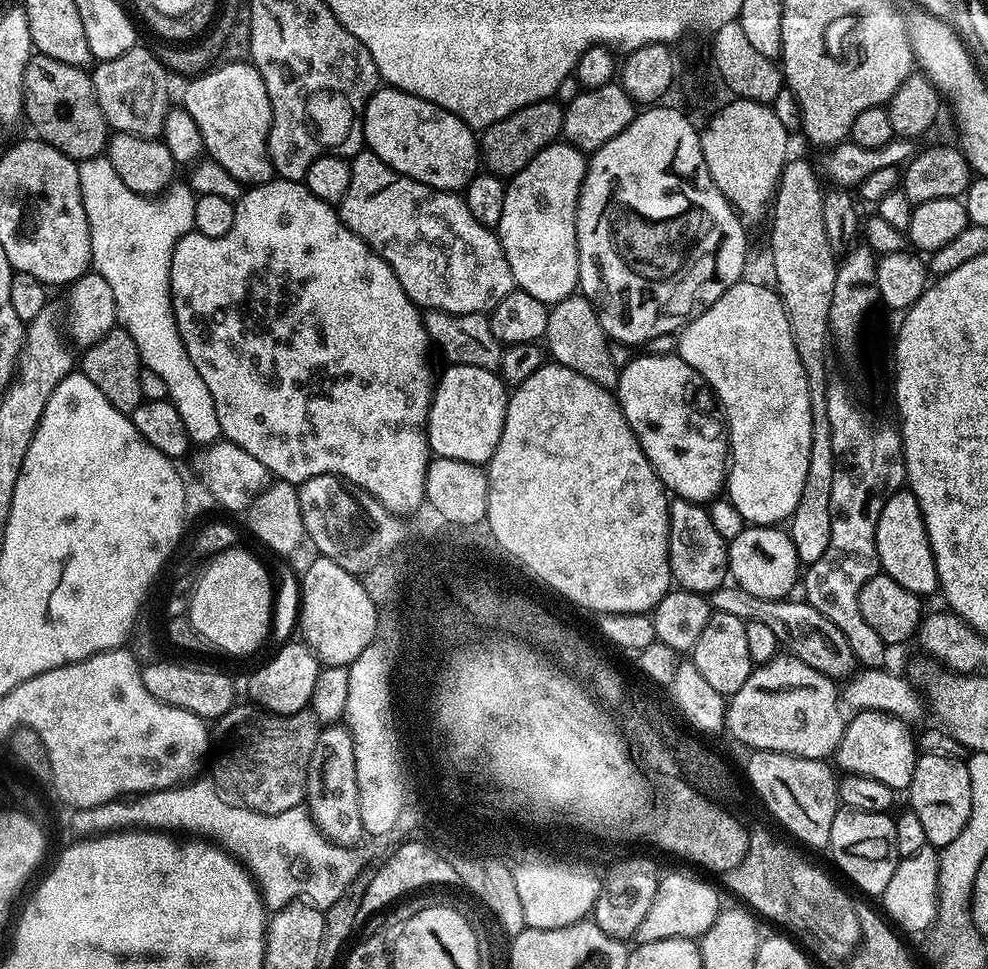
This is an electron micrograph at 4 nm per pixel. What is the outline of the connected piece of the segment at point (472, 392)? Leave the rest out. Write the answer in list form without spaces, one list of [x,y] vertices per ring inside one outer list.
[[[448,364],[445,372],[439,373],[434,384],[432,405],[428,411],[428,447],[433,457],[458,458],[462,462],[487,465],[498,446],[498,438],[502,438],[502,426],[506,418],[506,406],[510,395],[503,379],[496,372],[482,370],[478,366],[462,366]]]

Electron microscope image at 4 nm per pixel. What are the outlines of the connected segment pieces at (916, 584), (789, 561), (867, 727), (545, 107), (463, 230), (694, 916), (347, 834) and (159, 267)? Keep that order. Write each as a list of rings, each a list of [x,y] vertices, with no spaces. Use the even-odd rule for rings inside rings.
[[[898,491],[888,499],[886,506],[882,506],[882,514],[878,514],[876,549],[883,575],[894,578],[898,586],[906,586],[906,590],[921,598],[937,591],[940,579],[934,554],[926,534],[922,510],[912,492]]]
[[[744,526],[744,529],[728,540],[728,571],[734,584],[746,590],[748,594],[756,595],[758,598],[770,600],[782,600],[789,595],[792,587],[797,587],[798,577],[802,572],[802,565],[796,551],[791,535],[783,532],[780,526]]]
[[[857,711],[847,721],[834,760],[844,767],[845,773],[854,772],[866,778],[878,778],[893,790],[906,790],[914,778],[914,766],[918,759],[918,744],[907,723],[888,712]]]
[[[555,99],[534,102],[530,106],[522,106],[522,110],[514,110],[506,118],[494,122],[489,128],[483,129],[478,136],[478,151],[483,167],[491,175],[511,178],[546,146],[557,143],[564,131],[564,110]]]
[[[367,150],[351,157],[350,163],[350,190],[346,190],[340,199],[340,220],[391,266],[398,282],[402,282],[402,290],[406,290],[417,308],[433,308],[450,314],[488,314],[494,306],[498,306],[498,302],[502,302],[502,298],[506,298],[506,294],[513,292],[510,262],[506,262],[499,235],[493,229],[482,226],[482,222],[470,214],[470,206],[463,195],[414,182],[414,178],[398,174],[398,170],[386,166],[382,158]]]
[[[672,872],[669,876],[661,875],[656,882],[654,902],[650,902],[650,910],[646,910],[646,918],[642,918],[634,937],[637,945],[682,938],[696,940],[704,936],[706,930],[713,925],[717,914],[722,911],[720,896],[712,884],[699,880],[696,876],[687,876],[684,872]]]
[[[328,726],[319,733],[310,758],[306,809],[321,835],[342,848],[352,848],[366,833],[362,826],[362,814],[358,814],[358,782],[354,770],[354,748],[347,727]]]
[[[104,154],[79,161],[78,178],[92,243],[91,267],[99,276],[106,278],[106,282],[110,282],[110,290],[114,290],[119,327],[125,328],[130,338],[134,338],[134,346],[138,346],[141,365],[154,370],[154,374],[160,375],[162,382],[166,382],[168,399],[178,410],[182,423],[186,425],[189,441],[196,443],[197,440],[197,445],[200,446],[216,443],[221,439],[218,410],[214,410],[214,398],[206,386],[206,381],[202,379],[202,374],[198,374],[194,362],[190,362],[190,354],[186,354],[186,346],[180,337],[172,309],[172,283],[170,282],[172,255],[178,241],[186,233],[193,231],[196,193],[184,182],[180,184],[172,182],[159,195],[135,193],[126,186],[125,182],[122,182],[122,178],[118,176],[107,155]]]

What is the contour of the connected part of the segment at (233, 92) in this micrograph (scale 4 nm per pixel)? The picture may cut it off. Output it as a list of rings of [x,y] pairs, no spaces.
[[[251,62],[223,64],[185,83],[188,85],[184,88],[182,106],[201,131],[207,159],[218,162],[241,186],[264,184],[274,176],[268,156],[272,107],[266,94],[266,82],[262,82],[262,74],[258,74]]]

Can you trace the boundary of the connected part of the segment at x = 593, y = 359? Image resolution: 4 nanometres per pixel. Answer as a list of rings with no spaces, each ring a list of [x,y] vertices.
[[[583,294],[567,296],[549,307],[544,335],[547,355],[555,363],[574,370],[574,374],[582,374],[582,378],[590,378],[590,382],[612,390],[616,386],[618,370],[610,358],[609,339],[602,330],[596,307]]]

